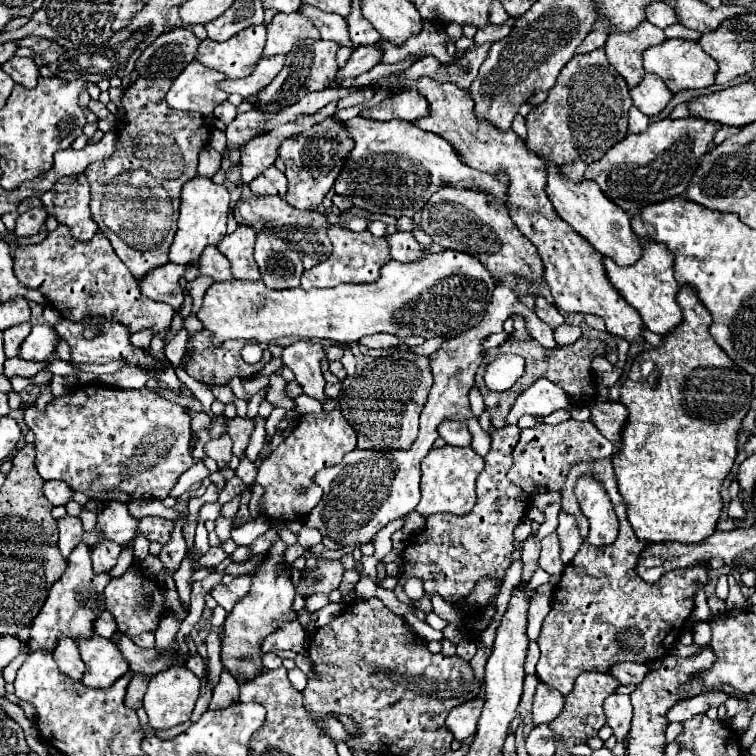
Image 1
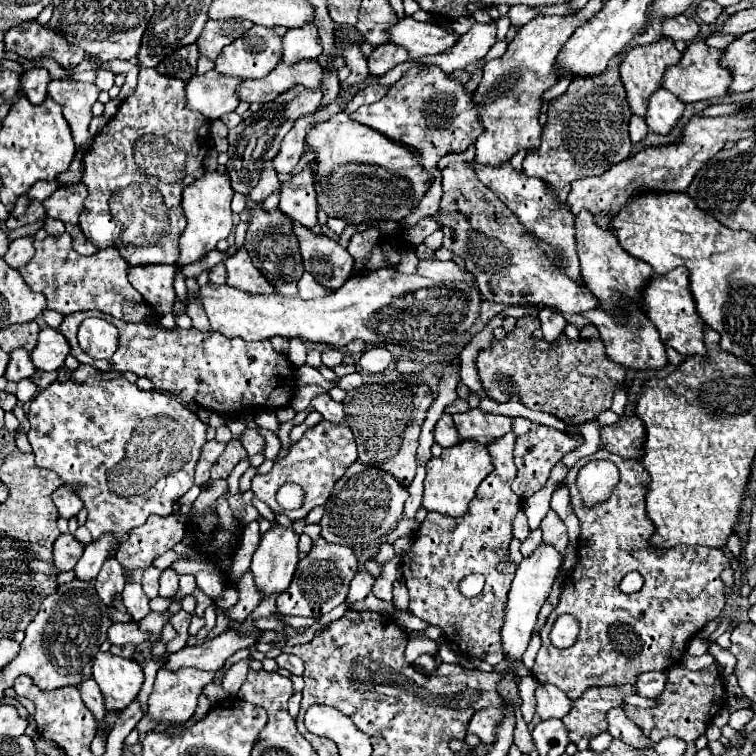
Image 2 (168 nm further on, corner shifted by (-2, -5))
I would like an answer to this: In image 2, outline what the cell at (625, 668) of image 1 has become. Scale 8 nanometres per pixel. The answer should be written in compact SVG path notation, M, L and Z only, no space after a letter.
M648 671L648 673L640 673L636 679L636 693L648 699L656 699L658 693L662 693L664 689L664 681L666 681L666 673L664 671Z

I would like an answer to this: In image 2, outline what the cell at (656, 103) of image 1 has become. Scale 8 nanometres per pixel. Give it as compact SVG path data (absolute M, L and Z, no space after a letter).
M656 89L650 99L648 99L648 113L646 113L646 123L650 131L656 133L668 133L676 121L680 119L684 111L684 103L670 91L666 89Z

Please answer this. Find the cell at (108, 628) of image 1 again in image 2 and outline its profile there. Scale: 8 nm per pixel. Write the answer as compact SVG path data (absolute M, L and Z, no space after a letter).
M134 621L132 623L114 623L114 625L110 625L108 639L114 645L124 645L124 643L140 645L140 643L146 643L146 641L154 641L154 637L152 635L144 635L138 629L138 623L134 623Z

